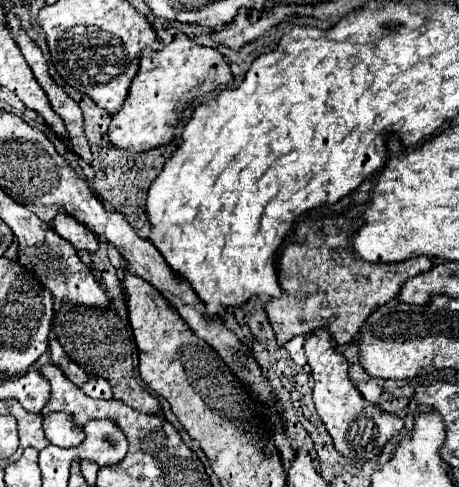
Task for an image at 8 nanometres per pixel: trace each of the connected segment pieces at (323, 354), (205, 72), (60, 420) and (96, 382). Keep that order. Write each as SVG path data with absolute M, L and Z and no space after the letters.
M316 329L306 339L304 347L306 347L308 365L312 367L314 405L322 423L326 425L326 431L334 439L336 451L358 461L376 459L382 447L386 445L386 441L404 427L404 421L398 415L384 413L376 405L364 401L364 397L348 377L346 357L334 349L330 333L326 329Z
M176 33L172 43L160 51L144 49L140 69L132 79L128 97L122 109L112 115L112 123L108 127L110 143L130 153L144 153L170 145L174 141L174 129L182 119L182 111L194 105L202 95L232 81L230 65L224 61L222 53L212 47L198 47L184 33Z
M50 413L44 417L48 439L54 445L74 447L84 441L84 429L74 423L74 417L68 413Z
M92 377L92 381L84 383L80 387L84 393L88 393L88 397L102 397L102 399L114 399L112 397L112 389L108 385L108 381L104 381L102 377Z

